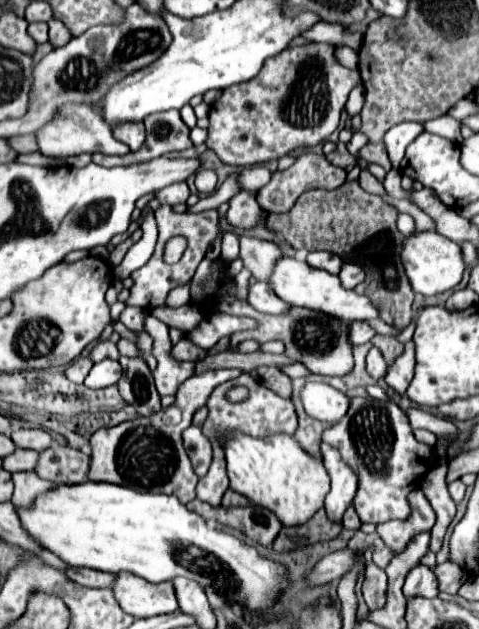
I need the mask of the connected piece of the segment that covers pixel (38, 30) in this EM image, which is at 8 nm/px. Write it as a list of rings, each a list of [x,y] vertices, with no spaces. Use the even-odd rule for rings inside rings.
[[[32,22],[32,24],[28,24],[28,34],[36,40],[36,44],[44,44],[44,42],[48,42],[48,24]]]

